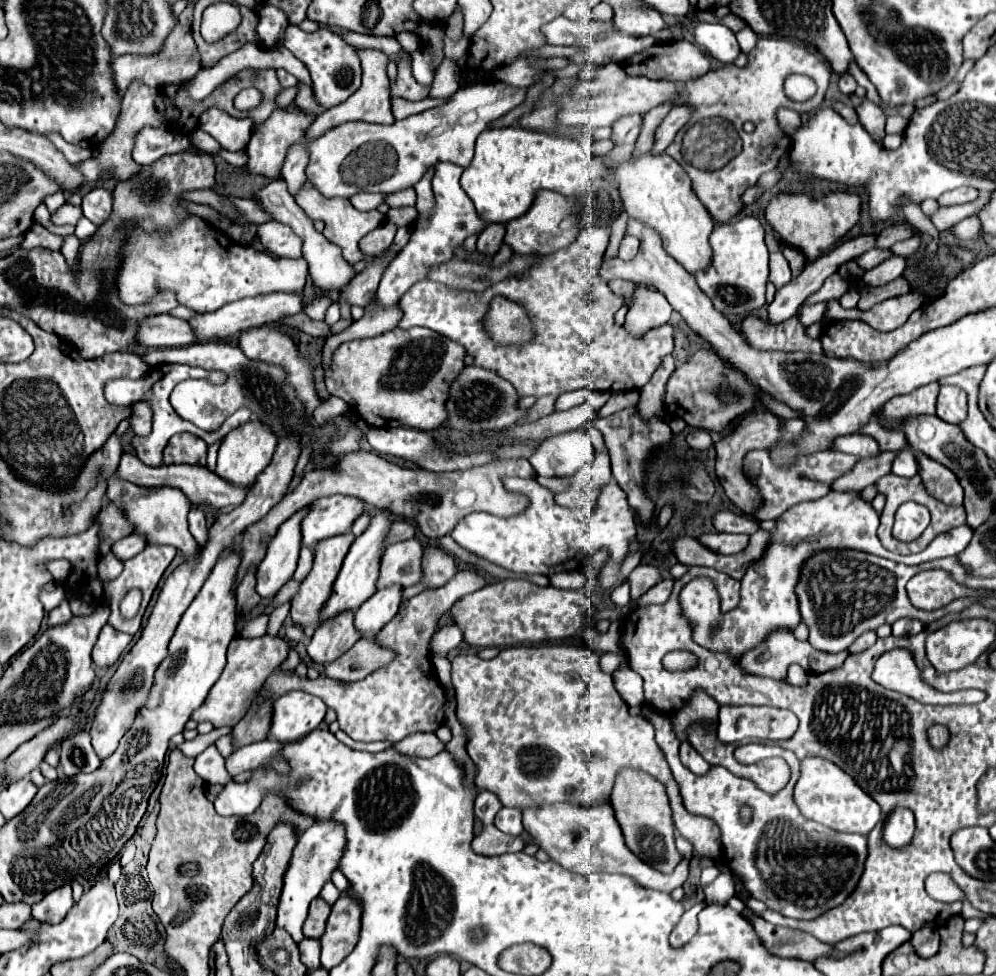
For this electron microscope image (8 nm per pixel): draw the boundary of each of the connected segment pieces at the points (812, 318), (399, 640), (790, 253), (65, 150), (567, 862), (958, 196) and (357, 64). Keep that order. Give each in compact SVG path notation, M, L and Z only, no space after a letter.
M825 303L801 305L799 309L801 309L801 311L797 311L797 313L799 313L799 317L801 317L801 323L809 327L811 323L817 323L817 321L821 321L821 317L823 317L823 313L825 313Z
M459 571L443 587L427 589L427 591L415 595L413 599L409 599L405 603L405 607L393 617L393 621L389 621L387 627L383 631L379 631L379 635L377 635L377 641L381 645L389 647L389 649L395 649L397 657L389 665L385 665L383 669L373 671L371 675L367 675L365 679L355 681L355 683L341 683L341 681L333 681L329 677L325 677L325 679L319 677L317 681L313 681L313 679L299 679L297 673L279 673L279 671L273 671L273 675L269 675L269 679L265 681L267 697L279 697L279 695L285 695L287 691L293 691L293 689L303 689L307 693L313 693L313 695L321 697L327 707L335 709L339 729L345 731L355 741L385 741L387 739L387 741L397 743L397 741L405 739L407 735L413 735L413 733L419 733L419 731L437 731L443 725L445 689L441 687L441 683L437 679L437 673L435 673L435 667L431 663L429 639L435 633L435 629L437 629L439 617L449 611L451 603L455 603L461 595L473 593L473 591L485 587L485 585L487 585L487 579L483 575L479 575L475 571Z
M789 245L783 247L783 255L785 255L785 259L789 261L792 278L796 278L805 267L805 255L803 255L799 249L793 249L793 247L789 247Z
M47 135L47 137L51 137L51 141L55 143L55 147L57 147L63 155L67 155L67 159L69 159L71 163L83 163L85 159L91 157L91 149L89 149L89 147L69 145L69 143L63 141L59 135Z
M551 805L551 807L537 807L537 809L523 809L523 827L525 831L537 841L537 845L549 855L551 861L559 863L567 871L589 875L589 873L621 873L633 877L635 883L647 889L671 893L673 889L681 887L689 875L689 861L693 857L693 847L689 841L681 836L676 837L675 844L678 851L685 857L675 867L671 875L663 875L653 871L653 867L641 863L625 845L621 827L613 815L611 805L597 805L597 807L579 807L579 805Z
M959 187L959 189L953 189L949 193L943 193L937 203L939 205L957 205L957 203L969 203L969 201L975 201L979 195L977 189L971 189L971 187Z
M289 25L285 31L285 43L283 43L289 51L293 51L297 55L297 59L301 59L305 63L305 67L311 73L311 81L313 81L313 95L315 101L319 103L319 107L323 109L331 109L339 103L343 103L345 99L349 99L361 85L361 61L357 59L357 49L347 45L337 33L321 27L315 33L305 33L295 25Z

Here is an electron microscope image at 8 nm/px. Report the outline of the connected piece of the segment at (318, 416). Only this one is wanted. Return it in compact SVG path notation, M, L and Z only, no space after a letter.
M331 396L326 402L319 405L314 413L313 417L317 424L322 425L327 420L337 417L345 411L349 410L349 405L338 397Z

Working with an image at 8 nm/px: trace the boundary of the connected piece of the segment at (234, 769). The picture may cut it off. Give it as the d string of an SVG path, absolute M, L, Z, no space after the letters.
M265 741L245 745L241 749L237 749L233 755L226 758L225 766L227 771L235 777L243 771L253 771L261 765L273 765L279 773L287 773L287 763L283 759L277 759L277 751L279 751L279 743L277 741Z

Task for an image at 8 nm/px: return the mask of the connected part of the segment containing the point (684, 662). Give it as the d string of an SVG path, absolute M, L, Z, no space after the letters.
M672 651L663 658L662 663L669 671L684 671L695 667L698 658L687 651Z

